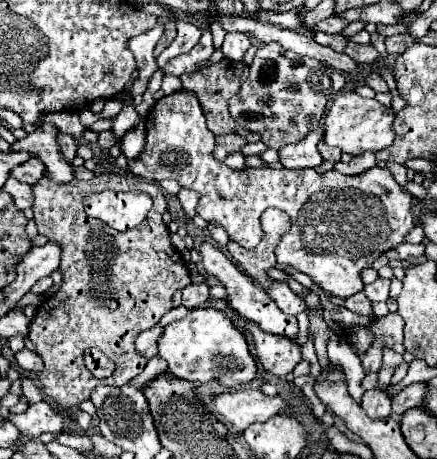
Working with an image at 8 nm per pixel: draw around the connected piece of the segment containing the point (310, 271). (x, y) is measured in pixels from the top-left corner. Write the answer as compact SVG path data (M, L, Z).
M180 90L180 92L176 92L176 94L170 94L170 96L160 98L160 100L154 104L150 116L146 118L146 144L144 144L142 152L140 152L134 160L128 160L126 170L132 172L132 174L136 174L136 176L140 176L140 178L154 180L154 182L162 182L164 178L172 178L172 180L176 180L182 188L188 188L188 190L198 192L198 194L200 194L198 208L196 208L198 216L202 216L206 222L214 222L214 224L222 226L222 228L228 232L230 240L238 242L242 248L256 248L258 242L262 240L260 214L262 214L266 208L274 206L274 208L280 208L280 210L288 212L290 218L292 218L292 228L290 228L288 234L282 236L282 240L280 240L280 244L278 244L278 248L276 248L276 262L280 262L280 264L284 264L284 266L292 266L294 270L298 270L298 272L310 276L310 278L312 278L312 280L324 290L324 294L330 294L330 296L336 296L336 298L344 298L344 300L346 300L346 298L354 296L356 292L360 292L360 290L364 288L364 284L362 284L362 280L360 280L360 272L362 272L364 268L372 266L372 262L374 262L382 252L386 252L386 250L396 248L398 244L402 244L404 236L414 228L414 222L412 222L412 216L410 216L410 200L412 200L412 196L410 196L408 192L404 192L404 190L396 184L396 180L392 178L390 170L382 170L382 168L374 166L370 172L364 172L364 174L358 174L358 176L346 176L346 174L340 174L338 170L330 170L330 172L320 174L320 172L316 172L316 170L312 170L312 168L306 168L306 170L286 170L286 168L278 168L278 170L270 170L270 168L246 168L246 170L240 170L240 172L238 172L238 170L228 168L224 162L214 160L214 158L212 158L212 148L214 148L214 134L206 128L206 120L204 120L204 114L202 114L202 108L200 108L196 96L190 94L190 92L186 92L186 90Z

